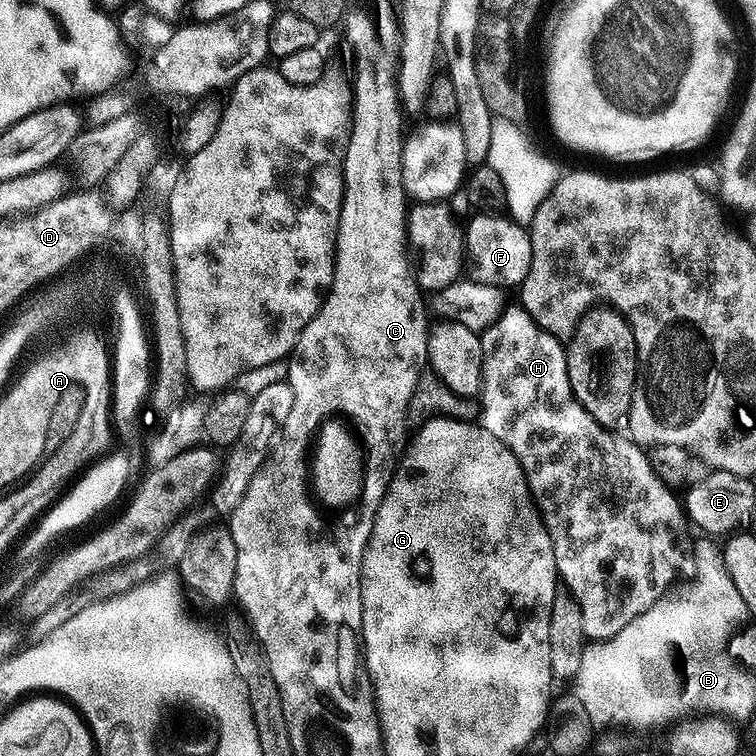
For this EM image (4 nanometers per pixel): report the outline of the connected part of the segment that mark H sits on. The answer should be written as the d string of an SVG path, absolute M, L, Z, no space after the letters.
M512 302L512 305L505 307L492 324L489 324L483 332L479 333L480 345L482 346L482 358L484 359L484 386L482 389L482 407L478 417L482 427L494 434L498 442L505 444L518 458L522 470L526 474L526 482L529 490L532 491L532 500L540 512L542 522L550 534L550 542L554 546L554 562L556 563L556 575L559 583L578 602L582 610L582 626L584 635L589 641L602 641L614 638L616 634L634 618L638 618L644 611L650 610L659 600L669 595L668 587L675 580L683 576L695 577L696 574L696 553L692 536L688 533L690 521L684 511L681 497L673 489L654 474L654 470L648 461L648 452L635 440L619 432L612 432L609 428L603 428L590 413L578 402L574 390L570 386L568 377L568 354L565 345L548 332L544 332L530 318L530 314L519 303Z

